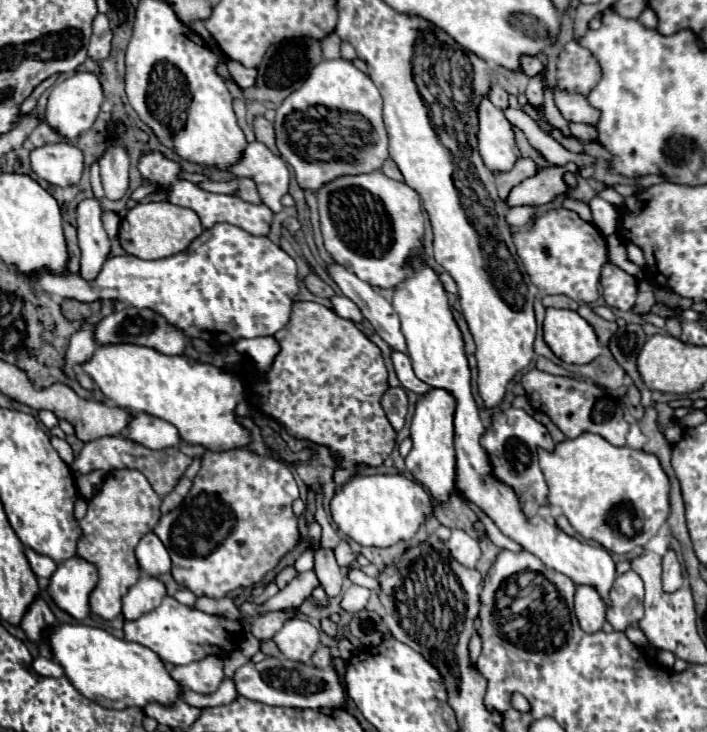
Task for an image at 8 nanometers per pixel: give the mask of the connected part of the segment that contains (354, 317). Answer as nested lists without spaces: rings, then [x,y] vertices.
[[[336,295],[336,297],[332,297],[330,301],[332,301],[332,305],[334,305],[334,311],[336,311],[340,317],[344,317],[344,319],[350,319],[350,321],[354,321],[354,323],[360,323],[360,321],[364,321],[364,315],[360,313],[358,305],[356,305],[354,301],[350,301],[348,297]]]

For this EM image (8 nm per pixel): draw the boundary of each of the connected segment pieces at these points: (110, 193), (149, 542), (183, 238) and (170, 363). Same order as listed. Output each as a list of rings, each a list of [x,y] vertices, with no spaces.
[[[108,145],[98,163],[106,197],[108,199],[124,197],[128,191],[128,169],[130,169],[130,157],[124,145]]]
[[[146,533],[138,547],[136,547],[136,559],[140,563],[140,569],[142,573],[146,575],[160,575],[160,573],[168,573],[170,567],[172,567],[172,561],[170,561],[170,555],[164,547],[164,543],[156,537],[156,533]]]
[[[152,201],[152,203],[138,203],[128,215],[122,219],[118,239],[126,253],[140,257],[140,259],[162,259],[176,253],[182,253],[200,233],[202,223],[192,209],[172,205],[168,201]]]
[[[132,343],[100,345],[92,359],[80,367],[118,407],[130,409],[132,413],[142,411],[172,423],[186,443],[204,445],[210,451],[226,451],[246,447],[250,441],[250,433],[238,425],[234,415],[236,403],[240,403],[246,393],[242,379],[234,373],[192,361],[184,355],[172,357]]]

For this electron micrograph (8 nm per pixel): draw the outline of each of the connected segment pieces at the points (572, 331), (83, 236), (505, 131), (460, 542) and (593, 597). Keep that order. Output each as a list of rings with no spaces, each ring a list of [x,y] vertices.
[[[546,309],[544,341],[564,363],[590,363],[602,353],[594,329],[570,309]]]
[[[90,197],[80,201],[76,221],[78,221],[78,245],[82,251],[80,275],[84,279],[94,279],[110,253],[110,239],[102,225],[100,199]]]
[[[488,97],[478,105],[478,151],[490,171],[510,171],[518,159],[512,125]]]
[[[454,529],[452,531],[452,537],[448,539],[446,545],[448,545],[452,557],[460,565],[464,565],[468,569],[472,569],[476,565],[476,561],[480,559],[480,545],[478,545],[478,541],[474,537],[470,537],[462,529]]]
[[[576,587],[576,617],[586,633],[596,633],[602,629],[606,621],[606,605],[594,587]]]

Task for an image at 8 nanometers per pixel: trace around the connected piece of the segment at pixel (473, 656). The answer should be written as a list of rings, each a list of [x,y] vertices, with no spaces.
[[[478,633],[472,635],[472,639],[470,639],[470,643],[468,643],[468,651],[470,651],[470,665],[474,667],[474,661],[478,659],[480,651],[482,651],[482,641],[480,641],[480,635],[478,635]]]

